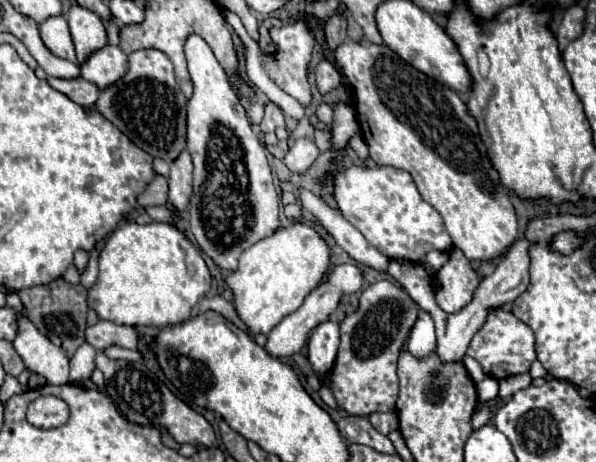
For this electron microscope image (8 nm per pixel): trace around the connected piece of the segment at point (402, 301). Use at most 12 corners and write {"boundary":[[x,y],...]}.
{"boundary":[[383,280],[341,322],[339,408],[393,412],[419,308]]}

